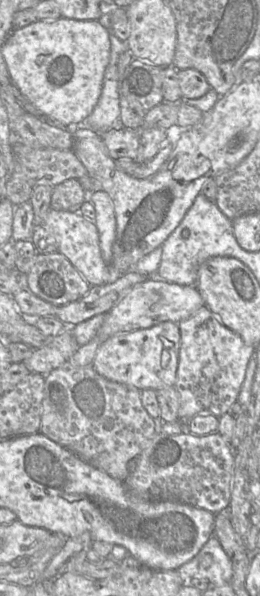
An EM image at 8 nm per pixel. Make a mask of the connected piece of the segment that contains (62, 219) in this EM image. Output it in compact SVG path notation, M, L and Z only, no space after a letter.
M50 209L43 224L54 238L57 251L71 262L90 286L103 285L112 280L109 265L102 258L99 233L93 221L85 218L79 212Z

